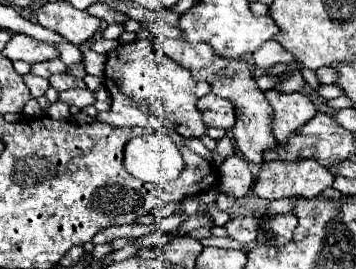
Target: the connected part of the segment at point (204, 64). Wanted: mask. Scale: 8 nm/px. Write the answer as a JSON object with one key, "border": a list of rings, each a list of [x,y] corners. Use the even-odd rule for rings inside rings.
{"border":[[[156,37],[154,47],[162,55],[174,59],[178,65],[186,67],[192,73],[194,81],[208,81],[214,95],[220,95],[234,105],[236,109],[236,125],[232,127],[234,141],[248,163],[264,165],[264,157],[262,157],[264,151],[274,149],[278,141],[272,133],[272,107],[266,101],[264,91],[256,85],[252,77],[252,69],[248,69],[248,63],[244,59],[222,59],[214,53],[214,49],[208,43],[188,43],[184,39],[180,41],[180,39]]]}

